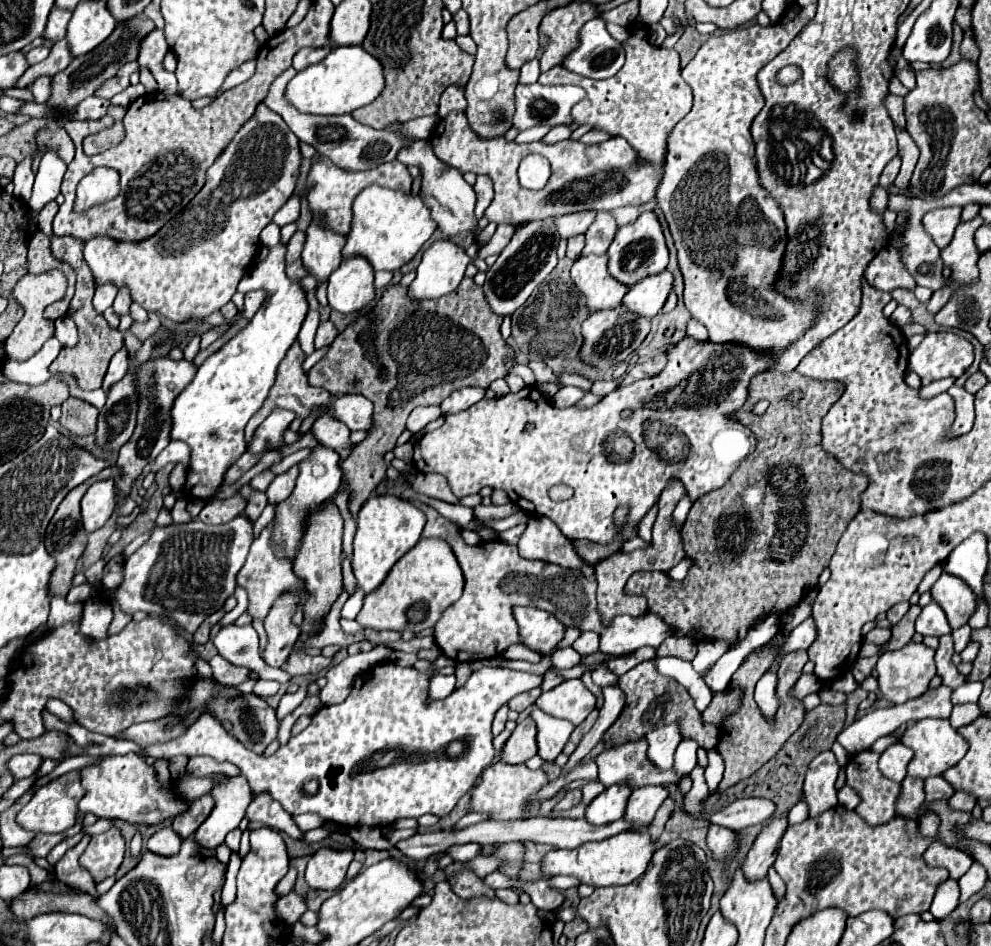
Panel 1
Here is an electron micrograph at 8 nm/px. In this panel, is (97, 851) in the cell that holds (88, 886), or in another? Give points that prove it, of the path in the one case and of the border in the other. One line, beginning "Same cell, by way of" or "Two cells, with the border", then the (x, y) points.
Two cells, with the border (92, 836), (89, 846), (79, 857), (79, 865), (91, 874), (96, 884)

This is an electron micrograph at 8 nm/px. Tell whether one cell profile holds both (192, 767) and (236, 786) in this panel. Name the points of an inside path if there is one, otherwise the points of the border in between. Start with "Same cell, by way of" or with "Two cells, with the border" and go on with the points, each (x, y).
Two cells, with the border (210, 777), (211, 775), (213, 775), (213, 773), (223, 773), (224, 775), (231, 775), (232, 777), (240, 775)

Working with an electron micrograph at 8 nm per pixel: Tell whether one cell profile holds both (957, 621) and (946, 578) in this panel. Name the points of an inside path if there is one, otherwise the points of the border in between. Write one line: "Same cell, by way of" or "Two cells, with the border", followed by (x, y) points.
Same cell, by way of (956, 600)

